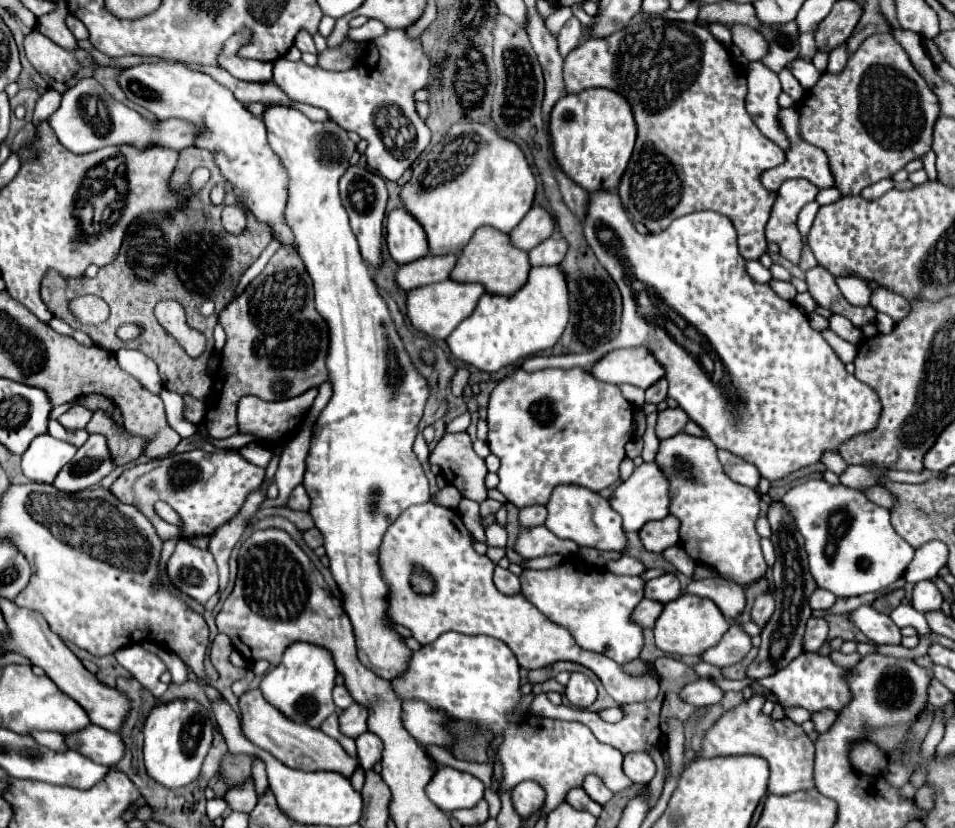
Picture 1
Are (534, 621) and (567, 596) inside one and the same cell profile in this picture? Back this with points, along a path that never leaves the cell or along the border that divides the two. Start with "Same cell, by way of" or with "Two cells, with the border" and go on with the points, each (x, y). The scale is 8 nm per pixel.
Two cells, with the border (521, 592), (526, 596), (527, 600), (530, 600), (545, 615), (547, 620), (566, 628), (581, 648), (601, 653), (603, 656), (608, 656), (614, 661)

